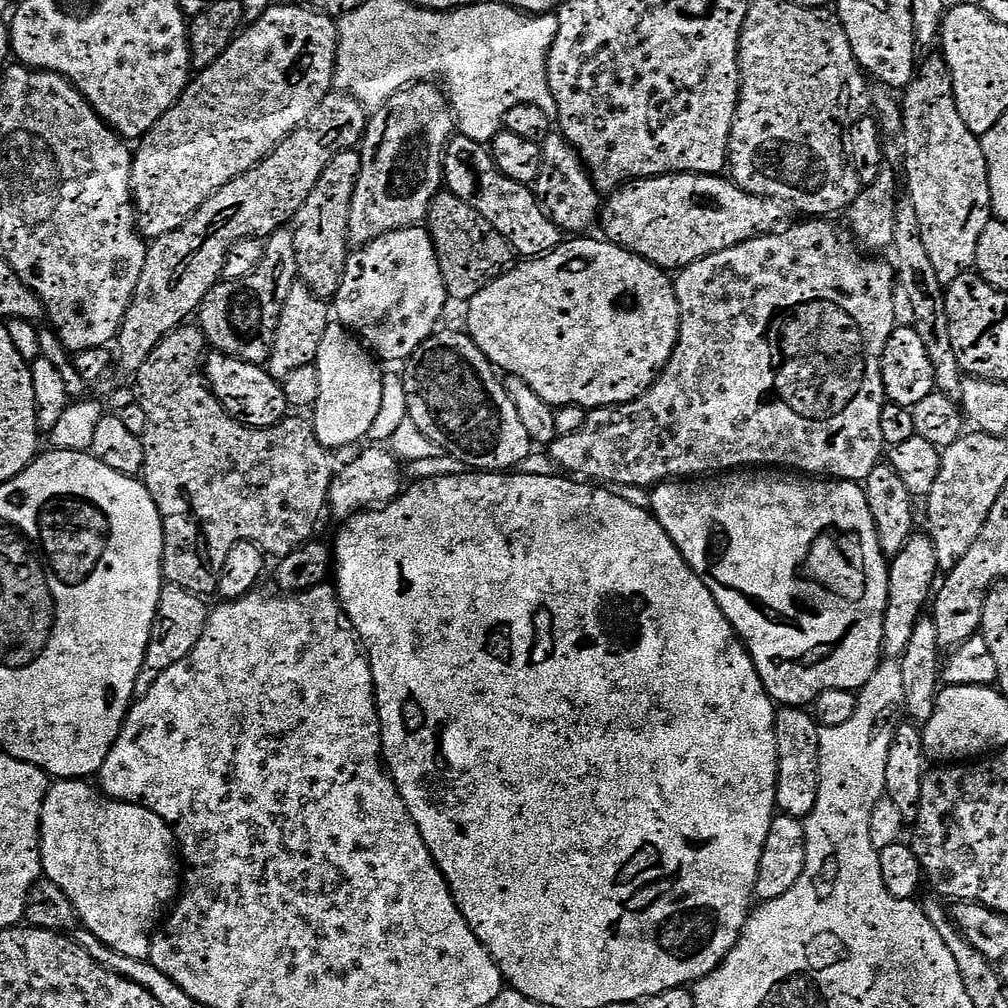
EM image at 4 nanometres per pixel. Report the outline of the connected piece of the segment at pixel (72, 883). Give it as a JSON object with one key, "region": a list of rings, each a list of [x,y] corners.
{"region":[[[87,779],[56,780],[48,789],[40,819],[40,857],[44,867],[43,875],[50,882],[54,882],[54,886],[58,886],[58,890],[62,890],[62,894],[66,894],[66,898],[70,898],[70,902],[74,902],[74,910],[80,915],[81,925],[85,929],[88,927],[90,935],[97,936],[106,947],[113,948],[118,955],[125,956],[128,960],[144,962],[148,960],[152,949],[154,933],[161,927],[170,905],[177,899],[182,888],[182,864],[178,859],[176,835],[172,833],[172,827],[166,822],[162,822],[162,818],[158,818],[158,814],[154,814],[154,810],[146,810],[142,806],[127,804],[121,800],[112,800],[109,796],[105,796],[99,787],[92,785],[91,788],[88,784],[91,783]]]}

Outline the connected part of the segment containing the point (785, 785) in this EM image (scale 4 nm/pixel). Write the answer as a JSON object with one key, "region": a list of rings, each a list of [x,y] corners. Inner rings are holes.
{"region":[[[780,710],[776,714],[778,782],[776,806],[783,815],[803,820],[818,802],[820,785],[820,728],[808,710]]]}

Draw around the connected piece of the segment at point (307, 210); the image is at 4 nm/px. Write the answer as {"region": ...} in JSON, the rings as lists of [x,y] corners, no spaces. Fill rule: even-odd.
{"region":[[[313,194],[302,202],[294,217],[294,254],[298,262],[296,275],[299,283],[305,284],[315,296],[321,300],[331,301],[336,295],[338,286],[342,282],[344,267],[348,261],[350,245],[348,245],[348,231],[350,231],[351,195],[320,196]]]}

